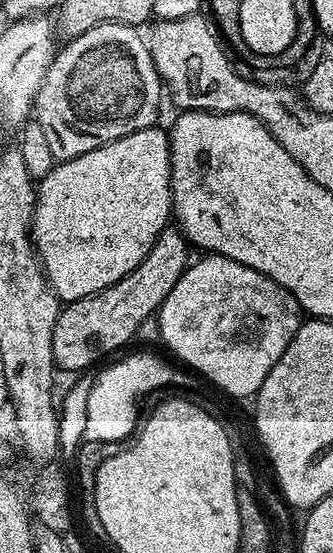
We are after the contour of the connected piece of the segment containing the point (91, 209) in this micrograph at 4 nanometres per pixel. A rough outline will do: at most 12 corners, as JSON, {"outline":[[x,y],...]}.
{"outline":[[148,126],[36,183],[31,237],[62,303],[123,280],[173,212]]}

